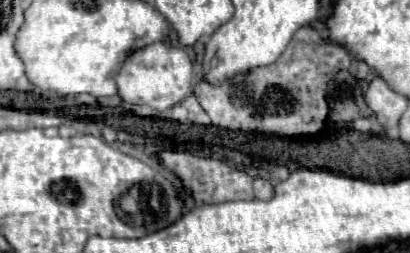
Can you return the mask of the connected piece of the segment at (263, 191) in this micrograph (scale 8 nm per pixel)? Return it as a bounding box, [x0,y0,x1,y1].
[254,179,272,201]

